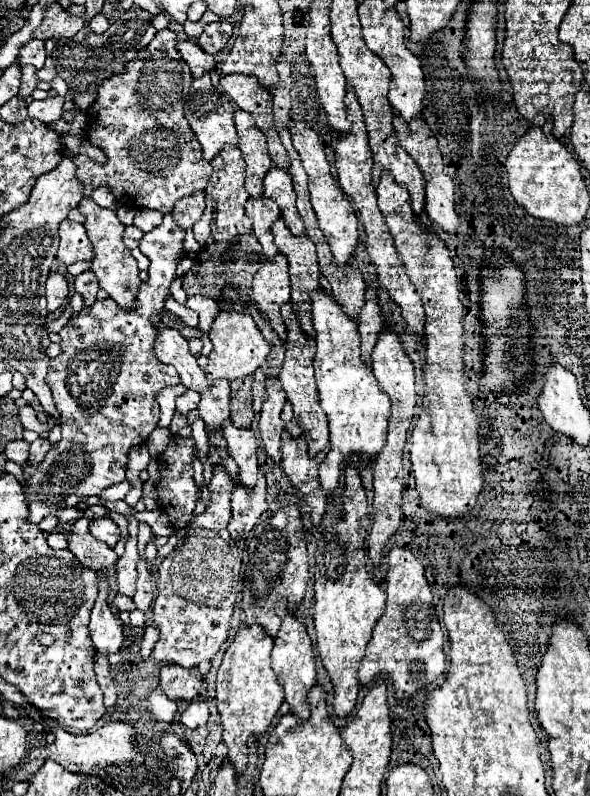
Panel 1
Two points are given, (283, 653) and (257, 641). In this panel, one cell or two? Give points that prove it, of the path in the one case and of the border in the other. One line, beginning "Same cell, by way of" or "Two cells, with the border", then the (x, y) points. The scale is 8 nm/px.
Two cells, with the border (274, 638), (274, 648), (271, 654), (271, 666), (272, 669), (275, 671), (277, 678), (279, 678), (279, 680), (283, 682), (285, 701)

